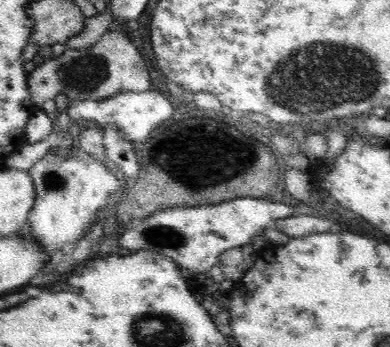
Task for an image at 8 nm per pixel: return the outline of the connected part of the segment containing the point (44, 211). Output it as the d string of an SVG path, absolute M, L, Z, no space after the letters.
M72 147L66 156L60 155L57 149L49 148L48 152L37 163L31 166L30 176L35 184L35 203L29 212L27 230L37 243L48 252L48 254L62 254L66 246L76 246L84 234L97 234L97 228L92 226L96 214L100 208L104 208L110 194L118 190L120 180L106 167L105 162L100 162L94 156L90 156L81 148Z

